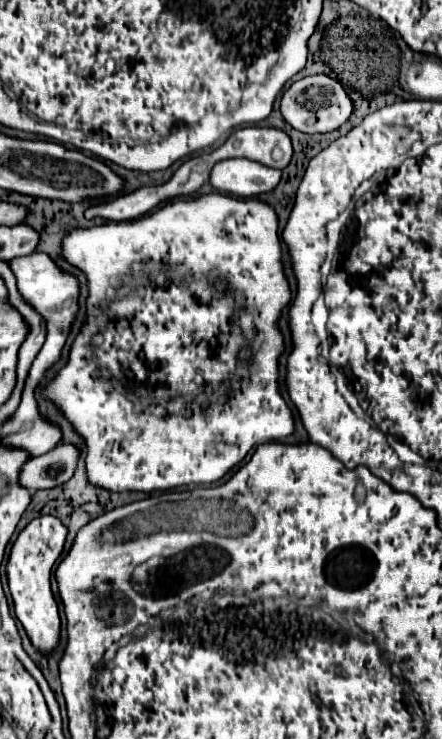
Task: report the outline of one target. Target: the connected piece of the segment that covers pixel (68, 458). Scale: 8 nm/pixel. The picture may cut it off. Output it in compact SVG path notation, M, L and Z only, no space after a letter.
M59 444L43 456L31 458L31 462L23 466L21 484L31 490L61 486L73 478L79 458L81 450L75 444Z

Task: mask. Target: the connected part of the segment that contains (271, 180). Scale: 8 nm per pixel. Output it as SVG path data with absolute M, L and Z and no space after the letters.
M241 158L217 162L211 172L211 186L215 190L241 198L251 198L271 192L279 184L279 180L281 180L281 170Z

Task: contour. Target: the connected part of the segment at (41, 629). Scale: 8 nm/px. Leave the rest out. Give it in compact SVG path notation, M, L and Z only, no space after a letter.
M39 516L19 532L15 544L11 546L9 562L5 566L15 616L23 624L31 644L37 648L41 656L51 656L61 640L61 618L57 600L51 592L51 570L65 548L65 540L67 528L59 518Z

